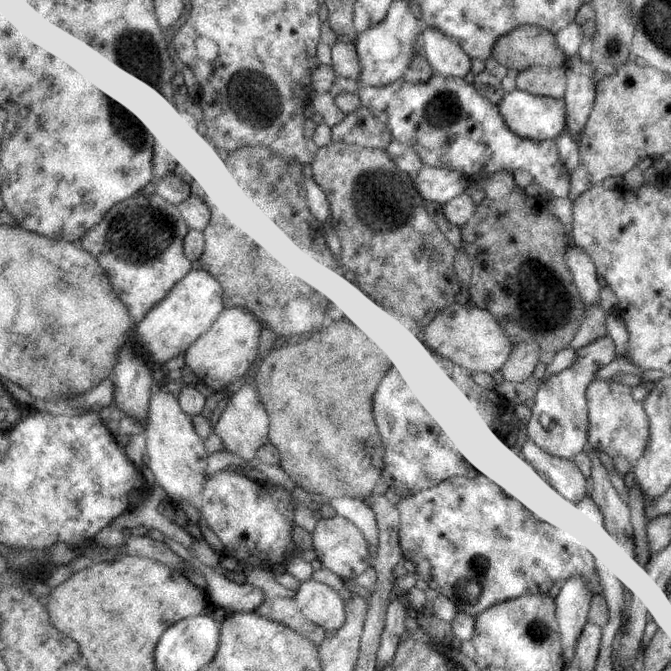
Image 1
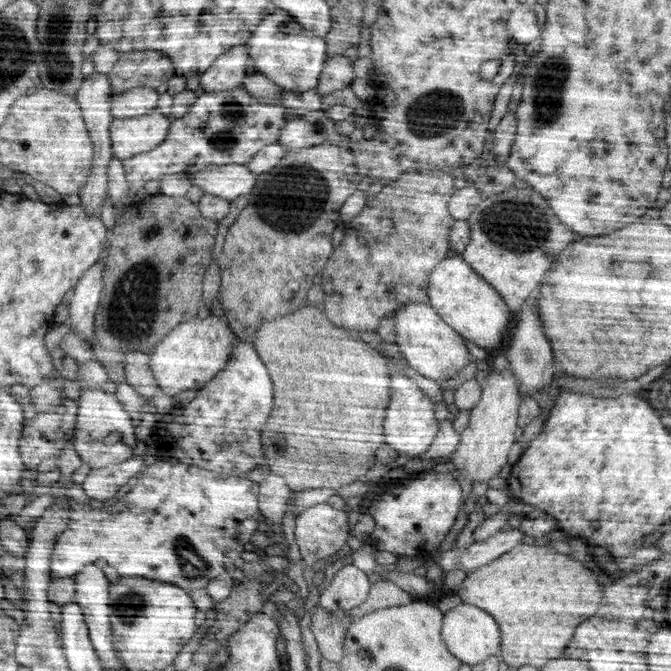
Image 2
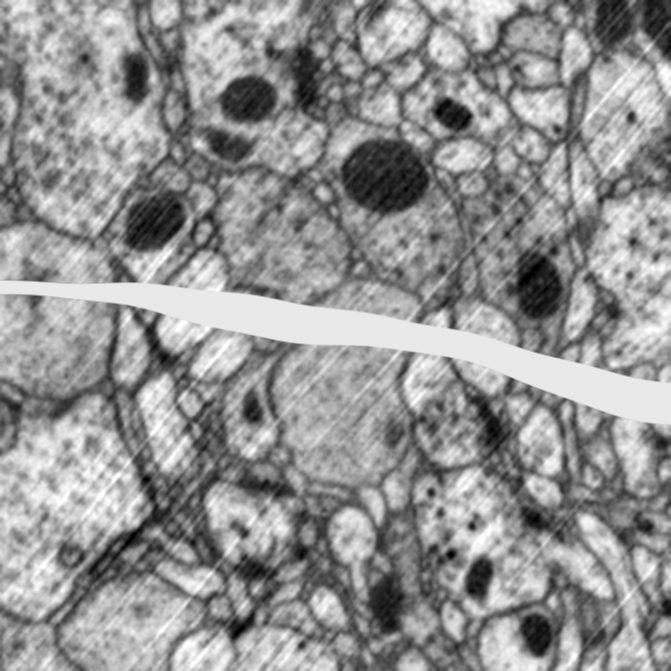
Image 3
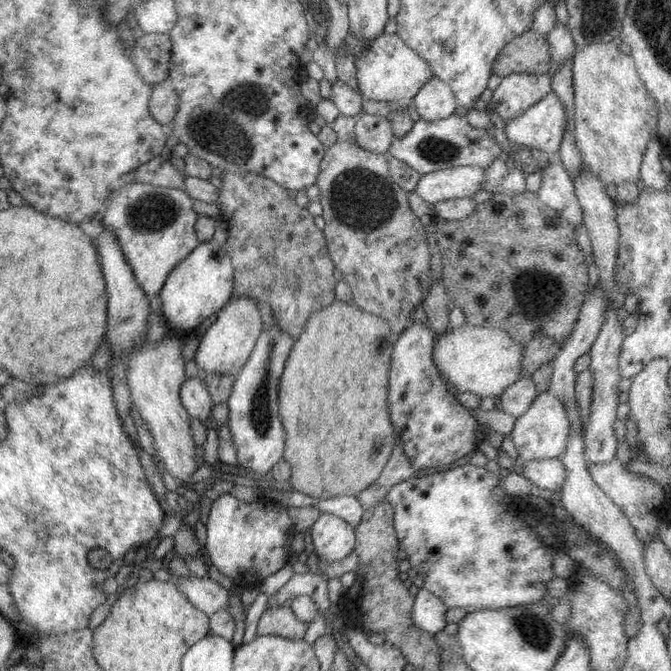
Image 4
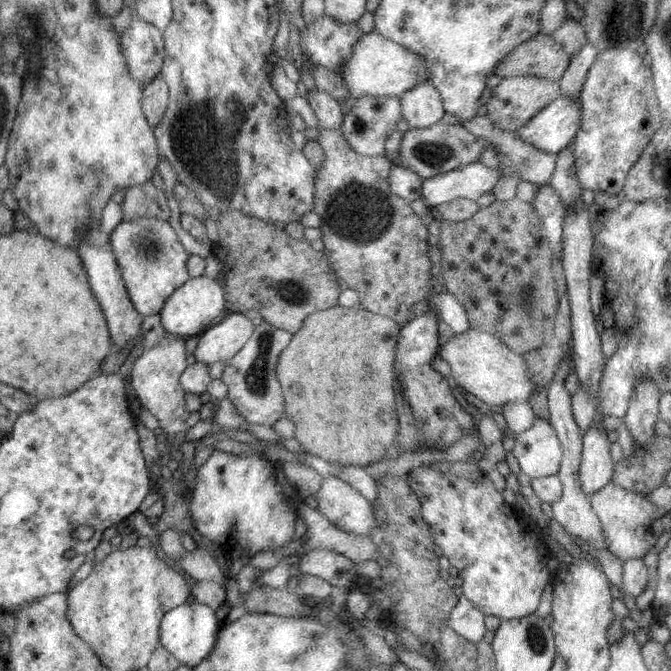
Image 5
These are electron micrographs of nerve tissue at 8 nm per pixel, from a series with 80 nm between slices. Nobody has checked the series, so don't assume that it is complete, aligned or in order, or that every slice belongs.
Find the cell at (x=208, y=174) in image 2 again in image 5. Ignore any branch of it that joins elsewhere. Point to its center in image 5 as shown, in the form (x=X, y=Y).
(x=471, y=181)

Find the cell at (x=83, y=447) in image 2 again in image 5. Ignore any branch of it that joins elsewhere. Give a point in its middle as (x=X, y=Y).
(x=537, y=453)

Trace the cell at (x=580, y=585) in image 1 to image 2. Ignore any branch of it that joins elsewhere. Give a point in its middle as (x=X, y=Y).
(x=92, y=584)

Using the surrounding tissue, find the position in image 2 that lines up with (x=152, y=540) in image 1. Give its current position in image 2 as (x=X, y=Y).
(x=507, y=529)

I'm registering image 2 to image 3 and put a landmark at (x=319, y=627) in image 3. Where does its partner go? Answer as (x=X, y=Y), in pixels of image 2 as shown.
(x=357, y=605)

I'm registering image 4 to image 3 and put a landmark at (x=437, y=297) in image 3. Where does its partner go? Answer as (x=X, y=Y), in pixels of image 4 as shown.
(x=408, y=323)

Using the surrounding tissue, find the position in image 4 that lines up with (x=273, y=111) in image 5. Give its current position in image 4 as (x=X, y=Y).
(x=294, y=104)

